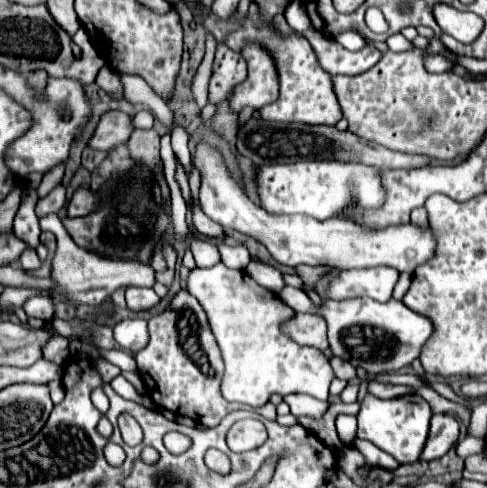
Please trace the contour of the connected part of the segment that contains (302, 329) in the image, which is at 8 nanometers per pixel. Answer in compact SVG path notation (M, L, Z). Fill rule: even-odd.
M294 313L292 319L284 321L282 331L294 339L300 345L306 347L316 347L320 351L328 349L328 339L326 339L326 323L324 319L320 319L320 315L300 315Z

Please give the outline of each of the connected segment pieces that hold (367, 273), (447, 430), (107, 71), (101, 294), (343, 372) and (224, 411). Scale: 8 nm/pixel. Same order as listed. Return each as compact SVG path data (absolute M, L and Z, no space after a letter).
M366 267L342 271L328 287L330 299L350 299L350 297L372 297L376 301L388 301L392 289L398 281L398 271L394 267Z
M432 415L430 433L420 459L432 461L448 453L458 441L458 421L452 415Z
M104 65L96 77L96 85L100 85L100 89L104 89L106 93L110 93L114 99L116 97L122 97L124 93L124 87L122 87L122 81L118 77L118 73L110 67L110 65Z
M58 215L40 217L40 227L52 231L58 239L58 249L56 249L54 259L52 259L54 265L52 265L50 279L56 283L56 287L60 287L60 291L64 291L64 295L68 295L70 307L82 307L82 305L96 307L108 295L112 295L118 287L132 287L132 285L134 287L154 287L156 271L150 265L104 259L100 255L92 255L92 253L84 251L82 247L76 247L76 243L72 243L72 237L66 233L64 225L60 223Z
M330 357L330 365L332 365L332 369L334 369L336 377L340 377L340 379L350 381L350 379L354 379L354 377L356 377L356 369L354 369L354 367L352 367L352 363L348 363L346 359Z
M188 291L174 295L170 307L148 321L148 331L150 343L138 351L134 359L148 395L158 407L190 417L206 427L216 427L230 411L244 409L244 405L230 403L220 395L224 363L218 343L208 327L206 311L196 297Z

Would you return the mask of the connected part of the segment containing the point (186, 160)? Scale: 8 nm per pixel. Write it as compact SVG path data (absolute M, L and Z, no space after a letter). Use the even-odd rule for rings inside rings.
M180 125L172 127L172 149L180 157L186 171L190 171L190 165L192 165L190 153L188 153L188 139L190 139L190 133L184 127Z

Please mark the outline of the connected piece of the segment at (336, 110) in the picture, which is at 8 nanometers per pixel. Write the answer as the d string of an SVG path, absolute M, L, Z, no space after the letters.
M250 5L250 11L244 19L244 25L232 33L226 41L226 45L232 51L240 51L244 41L254 39L260 41L268 47L268 51L274 55L276 59L276 67L280 73L280 97L276 101L276 107L262 107L260 115L262 119L276 119L276 121L298 121L298 123L308 123L308 125L336 125L342 119L342 111L332 87L332 75L324 73L324 69L318 65L314 49L310 47L310 43L300 37L300 35L292 35L292 37L282 37L278 35L270 21L264 21L258 17L258 5Z

